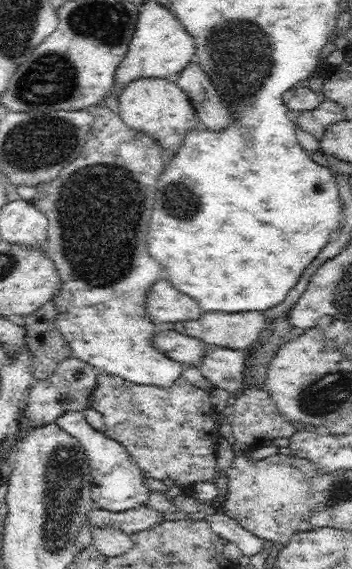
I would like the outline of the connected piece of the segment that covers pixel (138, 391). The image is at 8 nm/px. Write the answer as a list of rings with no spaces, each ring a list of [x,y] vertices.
[[[99,371],[97,387],[91,393],[89,408],[99,411],[104,419],[103,432],[125,446],[131,460],[140,468],[147,479],[175,480],[186,492],[197,482],[211,482],[217,469],[217,443],[219,443],[219,413],[213,407],[212,393],[191,385],[180,376],[171,387],[139,385],[119,376]]]

